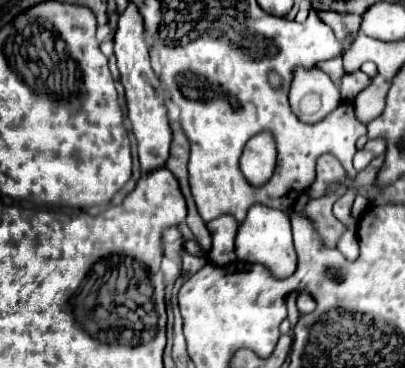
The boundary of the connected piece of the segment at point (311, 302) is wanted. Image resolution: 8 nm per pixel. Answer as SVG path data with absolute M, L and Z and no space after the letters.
M300 292L298 294L298 310L300 310L300 314L310 314L314 308L316 308L316 300L310 294Z

